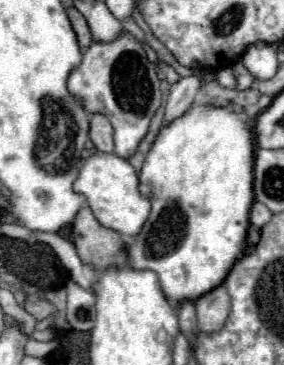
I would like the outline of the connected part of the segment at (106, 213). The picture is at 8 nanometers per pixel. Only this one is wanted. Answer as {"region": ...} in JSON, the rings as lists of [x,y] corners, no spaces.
{"region":[[[94,154],[86,158],[80,176],[74,182],[74,190],[86,196],[88,206],[92,208],[98,222],[124,236],[136,238],[148,220],[150,200],[138,192],[138,176],[132,164],[124,158],[118,158],[116,154]]]}

